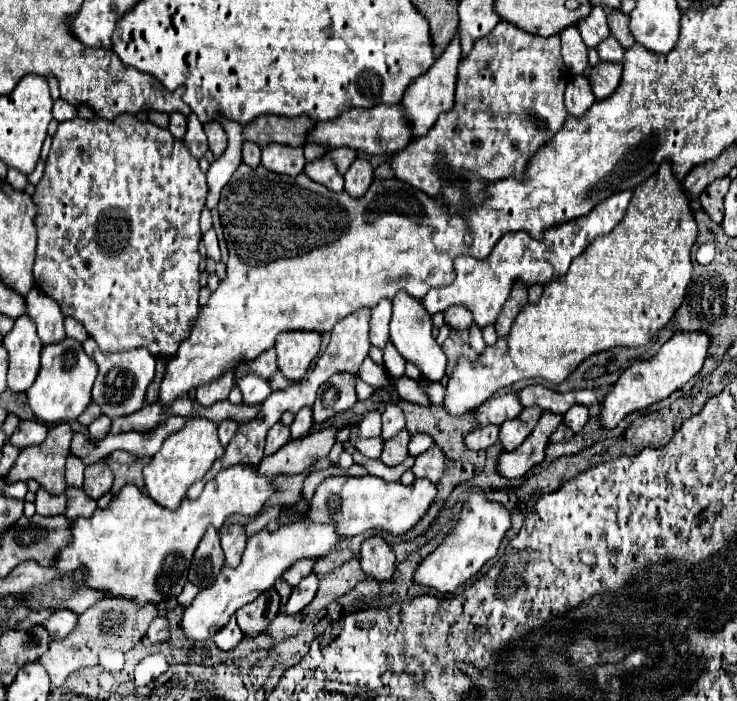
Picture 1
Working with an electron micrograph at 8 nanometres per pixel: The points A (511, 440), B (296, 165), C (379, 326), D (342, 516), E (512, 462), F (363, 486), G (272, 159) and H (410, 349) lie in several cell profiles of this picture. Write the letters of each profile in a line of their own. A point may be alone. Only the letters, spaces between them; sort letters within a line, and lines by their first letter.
A
B G
C
D F
E
H

